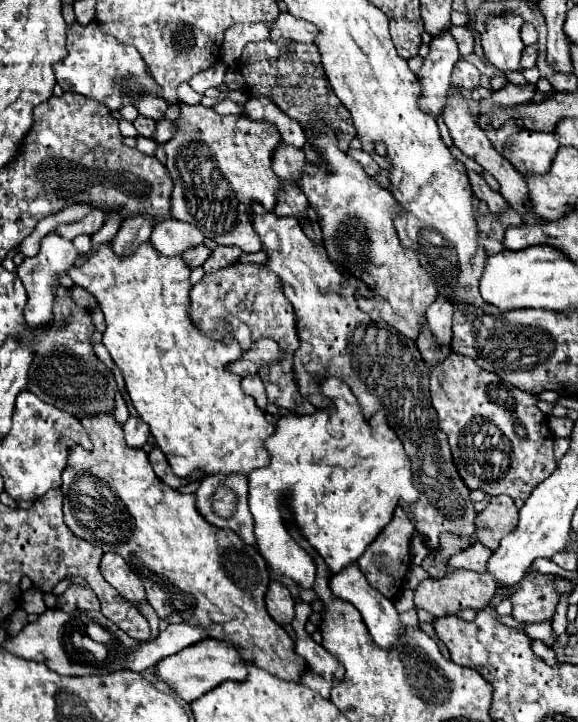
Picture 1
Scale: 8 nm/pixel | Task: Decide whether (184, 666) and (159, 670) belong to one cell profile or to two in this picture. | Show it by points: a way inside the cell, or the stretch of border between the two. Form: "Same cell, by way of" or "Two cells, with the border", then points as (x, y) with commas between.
Same cell, by way of (171, 669)

